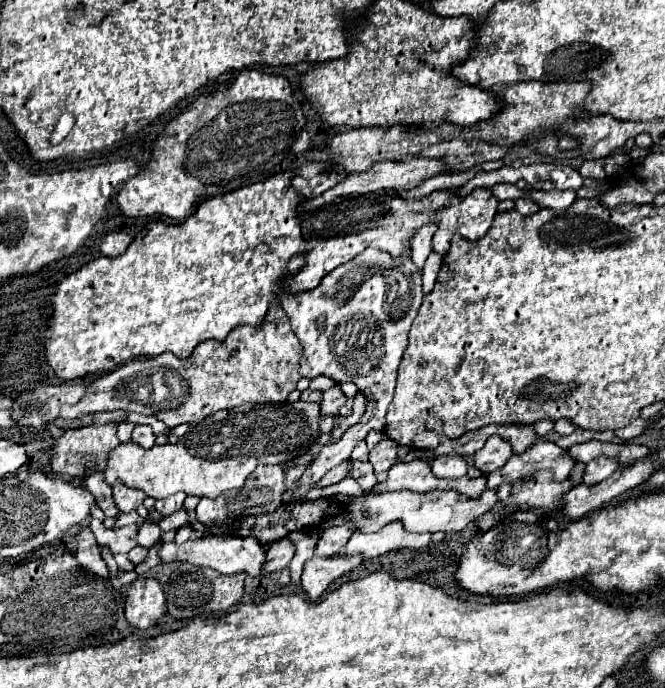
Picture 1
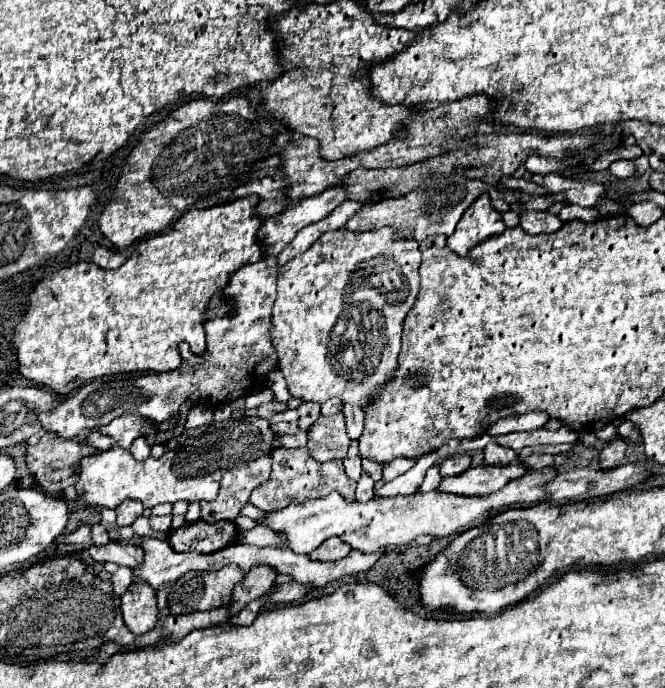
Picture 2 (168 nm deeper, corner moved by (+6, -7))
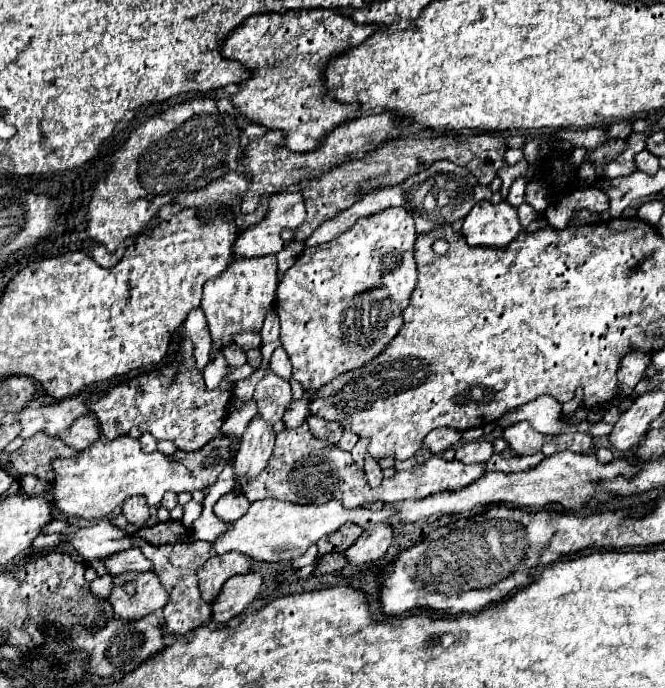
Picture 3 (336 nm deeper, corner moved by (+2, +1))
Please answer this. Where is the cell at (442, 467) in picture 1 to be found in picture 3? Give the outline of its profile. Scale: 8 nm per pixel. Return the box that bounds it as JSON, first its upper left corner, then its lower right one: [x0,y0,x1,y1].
[455,441,493,463]

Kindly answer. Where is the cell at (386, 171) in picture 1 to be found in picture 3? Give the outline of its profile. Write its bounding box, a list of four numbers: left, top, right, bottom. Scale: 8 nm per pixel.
[237,191,305,257]

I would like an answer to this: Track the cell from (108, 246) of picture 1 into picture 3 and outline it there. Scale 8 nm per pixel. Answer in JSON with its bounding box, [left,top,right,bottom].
[93,245,125,269]

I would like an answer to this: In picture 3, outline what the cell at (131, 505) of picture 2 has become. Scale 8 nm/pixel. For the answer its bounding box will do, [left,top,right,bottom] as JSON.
[123,497,149,527]

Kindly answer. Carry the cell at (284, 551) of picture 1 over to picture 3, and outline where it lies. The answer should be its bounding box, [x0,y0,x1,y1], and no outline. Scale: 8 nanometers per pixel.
[213,571,263,623]

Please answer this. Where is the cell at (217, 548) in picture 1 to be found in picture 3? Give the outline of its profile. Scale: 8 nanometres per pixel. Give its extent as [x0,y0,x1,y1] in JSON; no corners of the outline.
[67,519,131,561]

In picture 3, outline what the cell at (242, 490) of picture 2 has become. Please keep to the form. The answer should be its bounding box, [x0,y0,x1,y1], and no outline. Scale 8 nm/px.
[233,415,275,491]

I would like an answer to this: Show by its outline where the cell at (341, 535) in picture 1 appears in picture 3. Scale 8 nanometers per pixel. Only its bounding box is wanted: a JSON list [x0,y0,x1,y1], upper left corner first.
[319,523,363,555]

